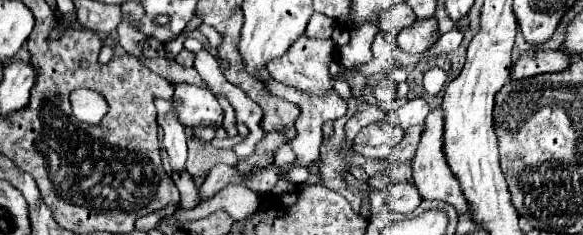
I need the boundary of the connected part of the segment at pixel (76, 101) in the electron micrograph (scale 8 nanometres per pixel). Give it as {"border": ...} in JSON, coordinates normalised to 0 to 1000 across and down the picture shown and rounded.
{"border":[[[146,374],[122,400],[122,451],[129,502],[146,528],[170,528],[184,477],[184,434],[177,426],[177,409]]]}

